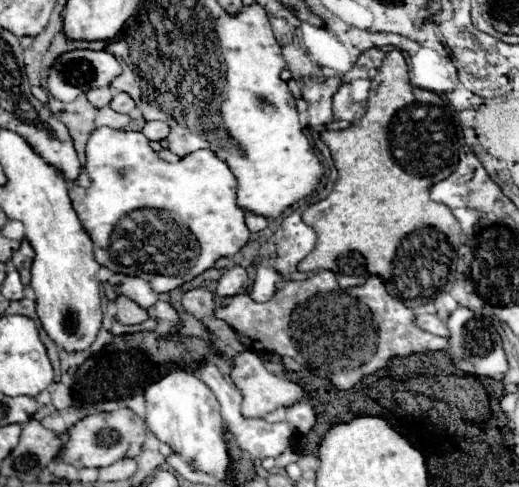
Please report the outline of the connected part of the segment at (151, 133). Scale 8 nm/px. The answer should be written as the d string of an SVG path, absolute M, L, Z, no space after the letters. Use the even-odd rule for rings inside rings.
M146 122L142 128L142 134L148 140L162 140L168 136L168 132L170 132L170 126L166 122Z

